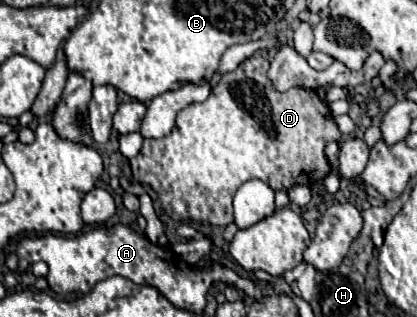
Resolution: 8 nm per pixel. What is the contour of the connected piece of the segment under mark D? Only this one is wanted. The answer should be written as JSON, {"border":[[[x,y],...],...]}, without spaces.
{"border":[[[256,54],[248,60],[244,60],[234,72],[228,72],[222,76],[222,80],[216,84],[216,88],[212,88],[212,94],[208,96],[208,100],[200,102],[200,104],[188,104],[188,108],[182,108],[176,116],[176,126],[174,130],[166,136],[166,138],[160,138],[160,140],[144,140],[144,146],[140,150],[140,154],[132,160],[132,180],[134,182],[140,182],[140,184],[148,184],[156,190],[160,202],[162,202],[162,208],[166,210],[166,214],[172,218],[172,220],[192,220],[196,224],[202,224],[202,226],[228,226],[232,222],[232,196],[236,194],[236,190],[252,180],[252,178],[260,178],[262,182],[266,182],[272,190],[288,190],[292,188],[294,184],[314,184],[314,182],[320,182],[326,178],[326,174],[330,172],[330,164],[326,160],[326,154],[324,154],[324,146],[328,142],[338,142],[342,134],[338,130],[338,126],[334,124],[332,120],[332,114],[330,114],[330,108],[318,98],[318,94],[314,90],[306,90],[306,88],[292,88],[288,92],[276,92],[272,88],[272,82],[268,80],[268,58]]]}

